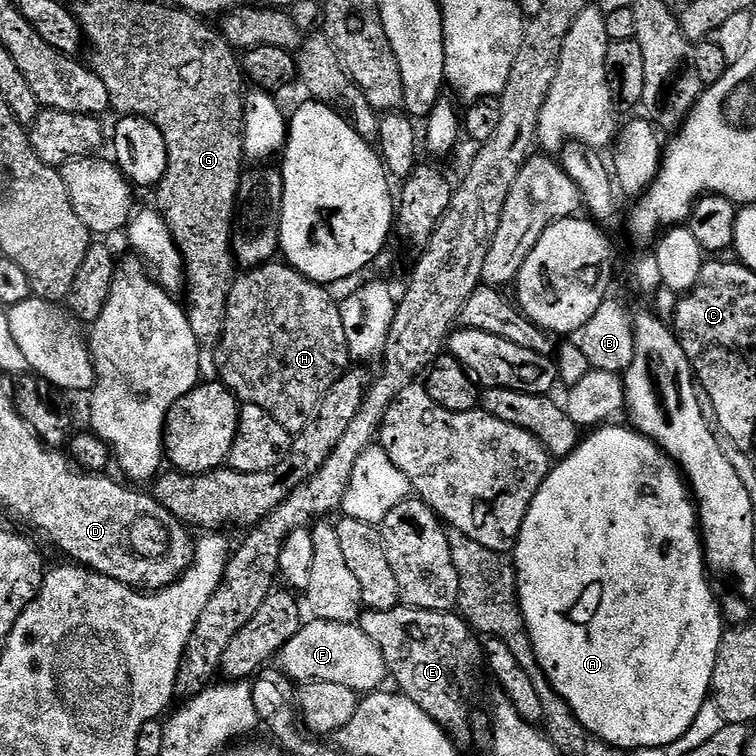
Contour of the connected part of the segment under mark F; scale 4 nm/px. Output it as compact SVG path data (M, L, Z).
M309 619L286 642L280 651L278 667L293 682L334 682L338 686L346 686L357 694L377 691L384 679L389 679L390 671L382 650L374 642L370 634L360 629L359 623L330 622L329 620Z

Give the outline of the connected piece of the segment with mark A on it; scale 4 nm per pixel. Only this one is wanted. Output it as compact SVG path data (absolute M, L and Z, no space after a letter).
M600 426L581 439L580 445L570 455L563 457L560 464L549 471L542 482L526 522L518 534L514 549L516 587L520 589L520 609L536 651L540 668L552 683L552 688L574 710L582 726L595 739L613 744L615 748L635 750L638 748L667 749L669 744L678 742L696 718L702 706L710 698L712 675L718 658L718 646L726 631L726 621L722 615L718 596L712 593L708 581L709 569L706 567L704 545L698 527L698 509L690 495L689 485L679 467L659 446L648 437L628 428Z

